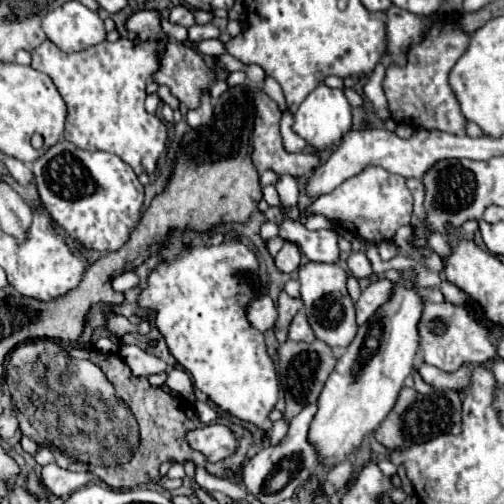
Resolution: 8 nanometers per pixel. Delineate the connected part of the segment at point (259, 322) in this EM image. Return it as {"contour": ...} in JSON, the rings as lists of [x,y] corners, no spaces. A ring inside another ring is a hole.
{"contour":[[[267,294],[261,296],[261,298],[257,298],[257,300],[253,300],[251,306],[249,306],[249,310],[247,310],[247,320],[259,332],[269,330],[275,324],[275,320],[277,320],[277,308],[275,308],[273,300]]]}

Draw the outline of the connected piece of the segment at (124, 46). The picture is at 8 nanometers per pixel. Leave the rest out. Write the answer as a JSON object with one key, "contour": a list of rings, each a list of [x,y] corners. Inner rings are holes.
{"contour":[[[119,38],[117,42],[101,42],[81,52],[61,52],[53,42],[45,40],[31,52],[31,66],[39,72],[45,72],[53,84],[57,86],[61,98],[67,104],[67,122],[65,122],[65,138],[83,150],[105,150],[117,154],[123,162],[127,162],[135,174],[147,172],[153,174],[157,168],[159,156],[165,152],[167,144],[167,126],[155,114],[147,114],[145,102],[145,86],[153,80],[153,72],[159,68],[159,60],[165,52],[165,40],[129,40]]]}

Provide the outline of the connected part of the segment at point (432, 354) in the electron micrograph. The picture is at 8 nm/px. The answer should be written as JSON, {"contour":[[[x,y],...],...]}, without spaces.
{"contour":[[[443,300],[441,304],[425,302],[417,330],[423,362],[445,372],[455,372],[461,364],[485,364],[497,358],[497,346],[489,338],[491,330],[471,318],[463,306],[455,306],[447,300]]]}

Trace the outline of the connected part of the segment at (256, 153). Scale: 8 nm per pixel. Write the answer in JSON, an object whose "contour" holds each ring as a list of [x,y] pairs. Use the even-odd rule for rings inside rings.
{"contour":[[[253,90],[253,106],[255,106],[255,128],[253,128],[253,164],[257,166],[259,172],[265,170],[273,170],[277,174],[291,174],[291,176],[301,176],[305,172],[311,170],[311,166],[319,164],[317,154],[313,152],[285,152],[283,144],[281,144],[281,134],[279,134],[279,108],[277,104],[261,90]]]}

